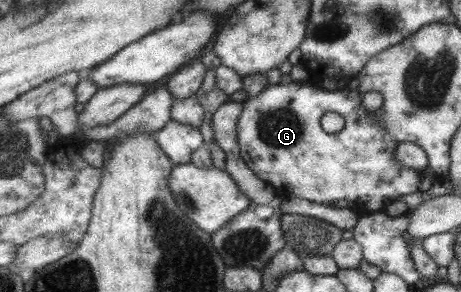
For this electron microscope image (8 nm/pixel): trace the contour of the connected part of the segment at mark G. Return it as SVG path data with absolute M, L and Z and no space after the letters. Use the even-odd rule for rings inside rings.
M290 80L289 82L280 82L278 84L267 85L257 97L249 97L246 101L243 102L243 110L239 121L237 121L237 138L238 145L240 148L240 154L242 159L246 162L246 165L255 173L258 180L265 180L275 187L278 194L281 194L283 199L291 197L304 198L310 200L314 203L329 205L332 200L351 200L351 202L357 202L361 198L369 198L369 196L375 196L375 200L384 200L383 202L389 203L399 196L405 196L405 194L411 194L411 192L417 192L419 190L419 183L421 178L423 178L424 171L417 169L407 168L401 163L397 163L395 159L395 150L397 150L397 141L381 127L373 121L371 115L367 115L365 107L361 105L362 96L359 93L358 89L350 89L348 87L337 90L336 88L330 89L326 84L326 89L317 90L313 88L312 85L309 85L308 82L298 83ZM326 112L337 112L341 114L345 119L345 125L343 129L337 133L329 134L323 131L321 127L321 117Z

